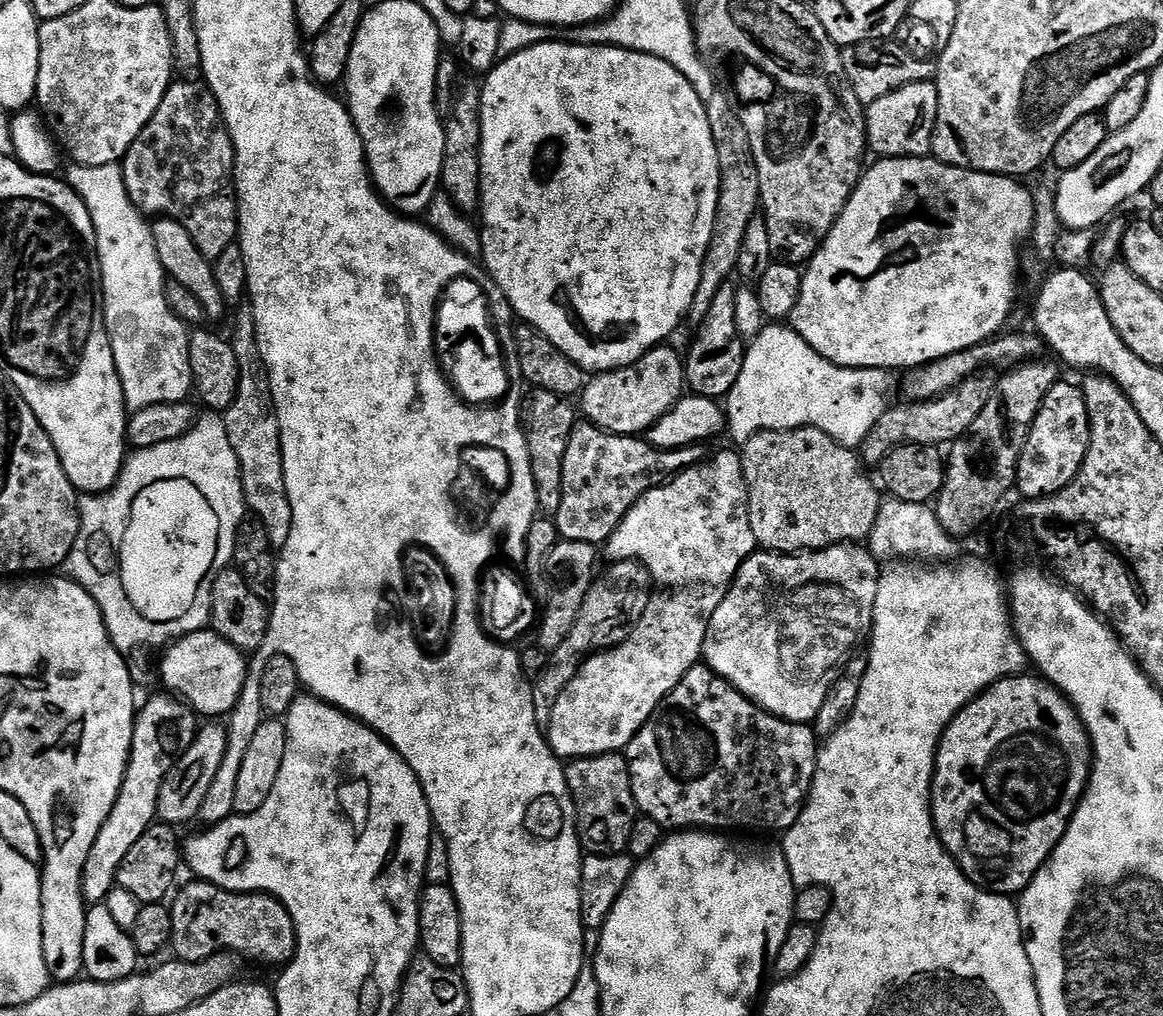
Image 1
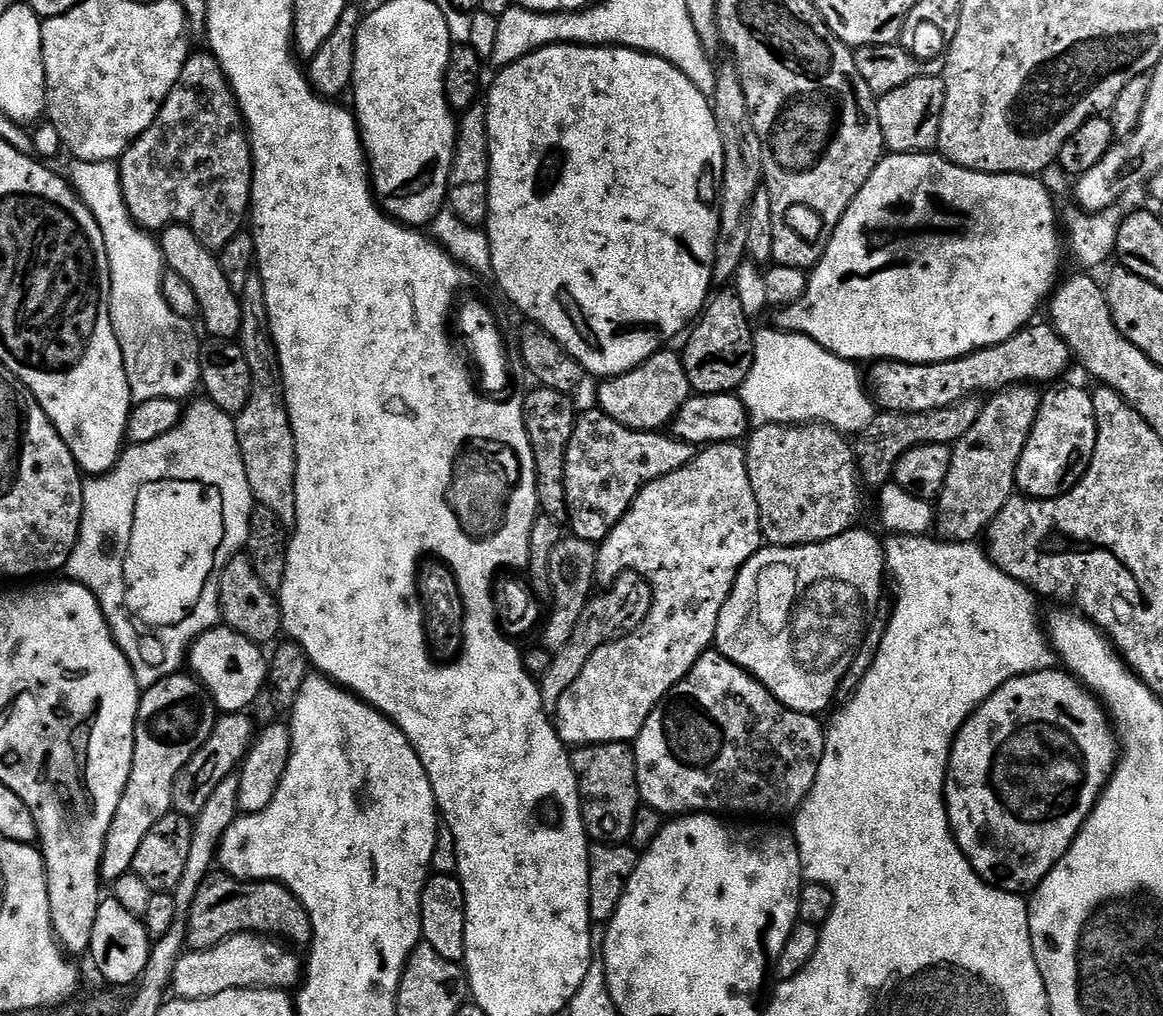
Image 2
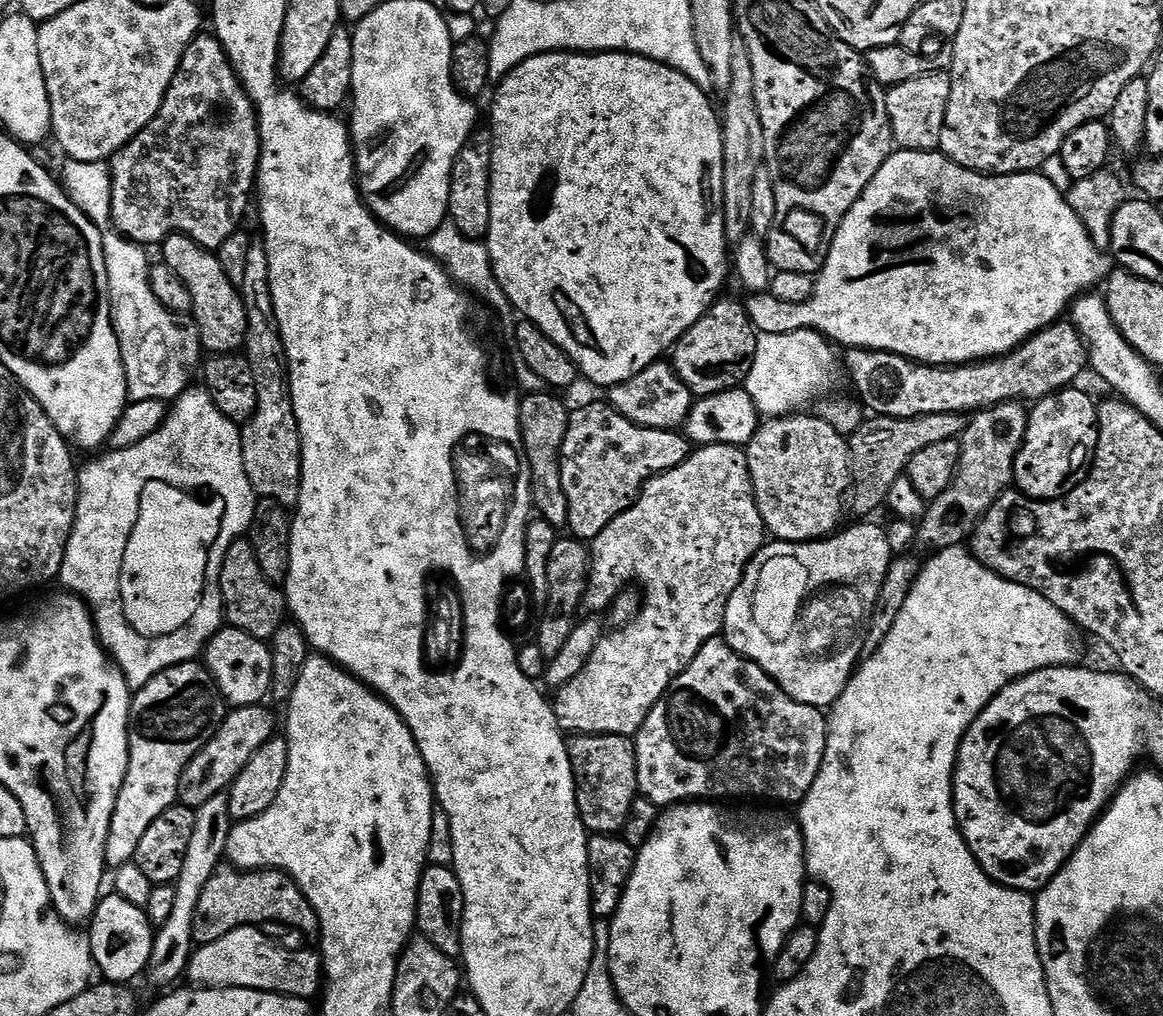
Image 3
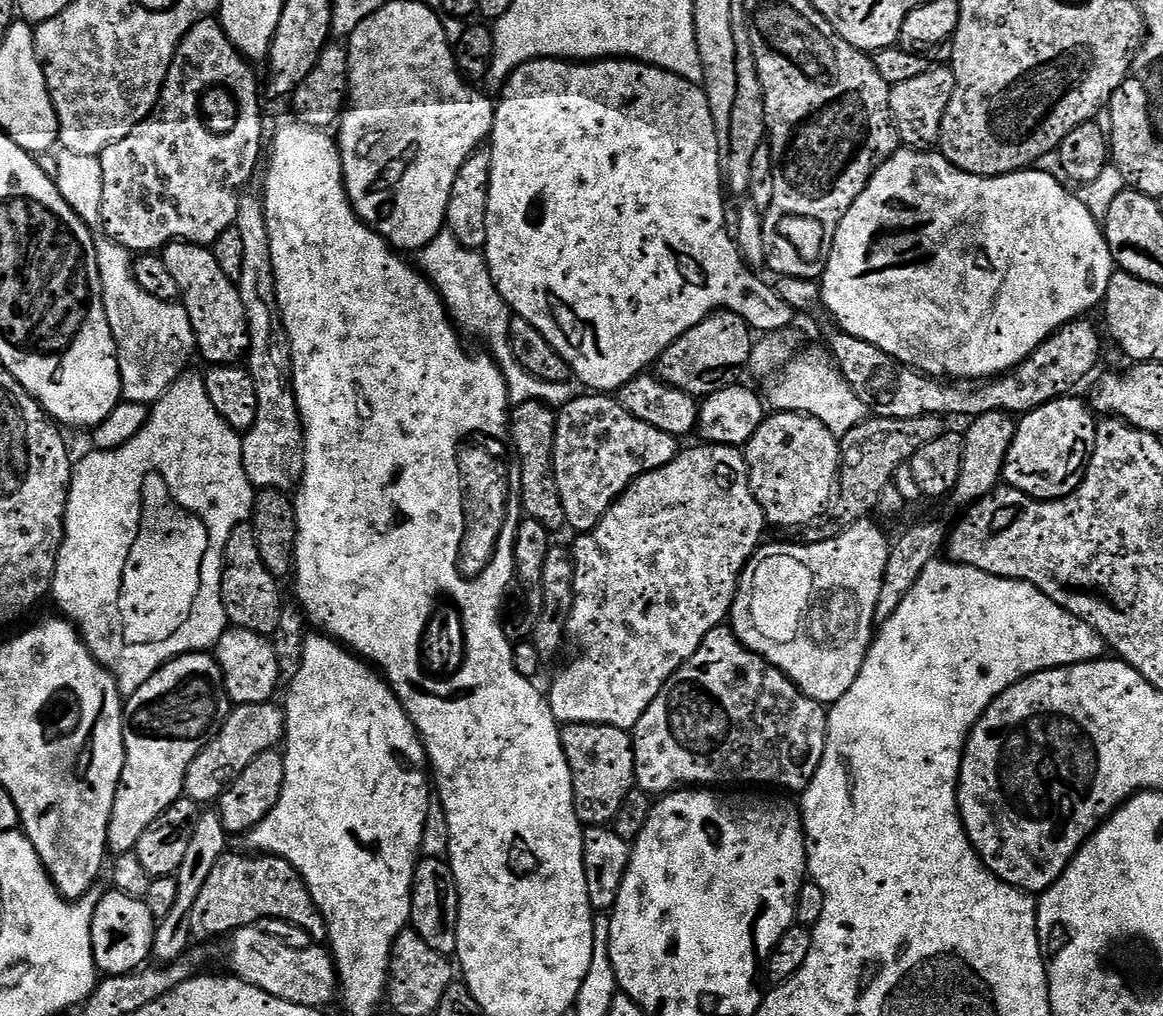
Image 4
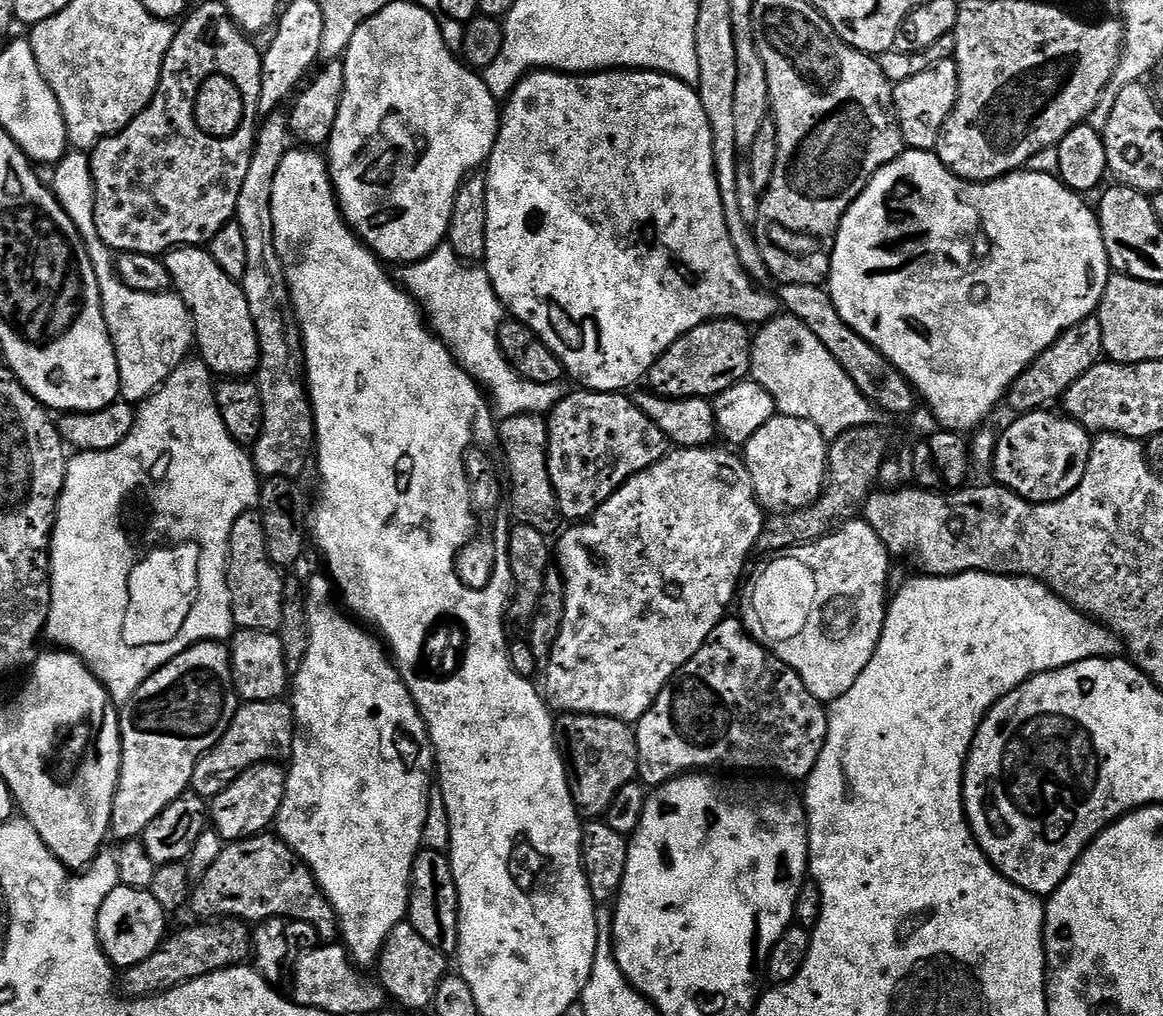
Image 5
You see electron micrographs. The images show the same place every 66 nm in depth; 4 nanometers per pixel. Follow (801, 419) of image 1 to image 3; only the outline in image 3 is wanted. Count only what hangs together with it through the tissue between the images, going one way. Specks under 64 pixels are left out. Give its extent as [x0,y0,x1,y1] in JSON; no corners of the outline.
[742,328,838,418]

